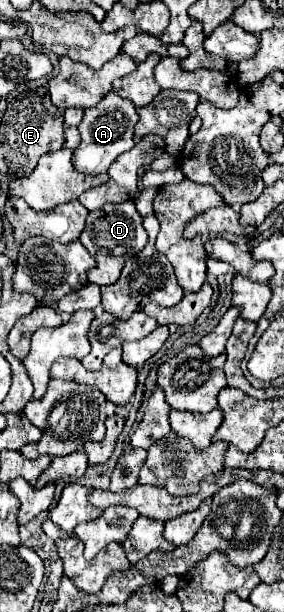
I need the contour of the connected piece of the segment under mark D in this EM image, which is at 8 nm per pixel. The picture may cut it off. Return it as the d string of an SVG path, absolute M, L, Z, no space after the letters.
M127 200L121 204L105 204L101 210L89 212L85 230L81 232L79 240L83 242L83 246L91 252L91 256L97 262L97 266L87 276L89 282L99 284L99 286L107 286L119 278L121 268L127 262L127 258L135 256L137 252L141 252L145 248L147 232L141 224L141 216L135 210L135 202Z

